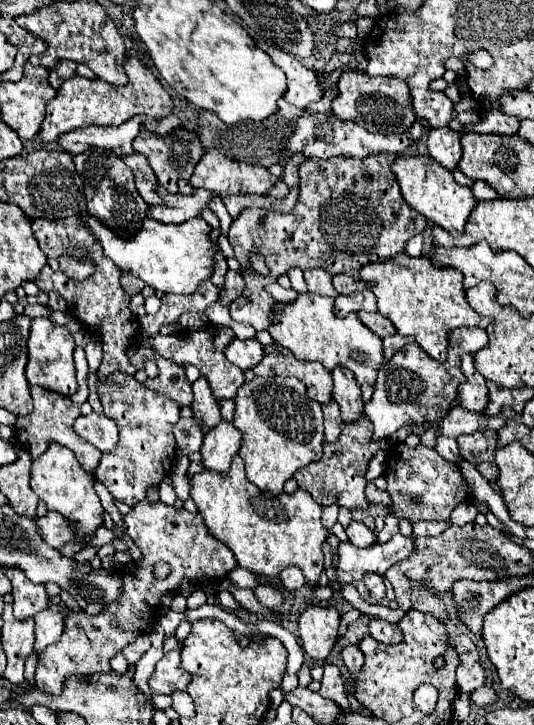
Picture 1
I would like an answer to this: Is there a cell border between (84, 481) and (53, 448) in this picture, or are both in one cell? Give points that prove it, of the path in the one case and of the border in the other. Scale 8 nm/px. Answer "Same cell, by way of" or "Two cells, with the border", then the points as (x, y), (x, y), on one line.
Same cell, by way of (75, 466)

